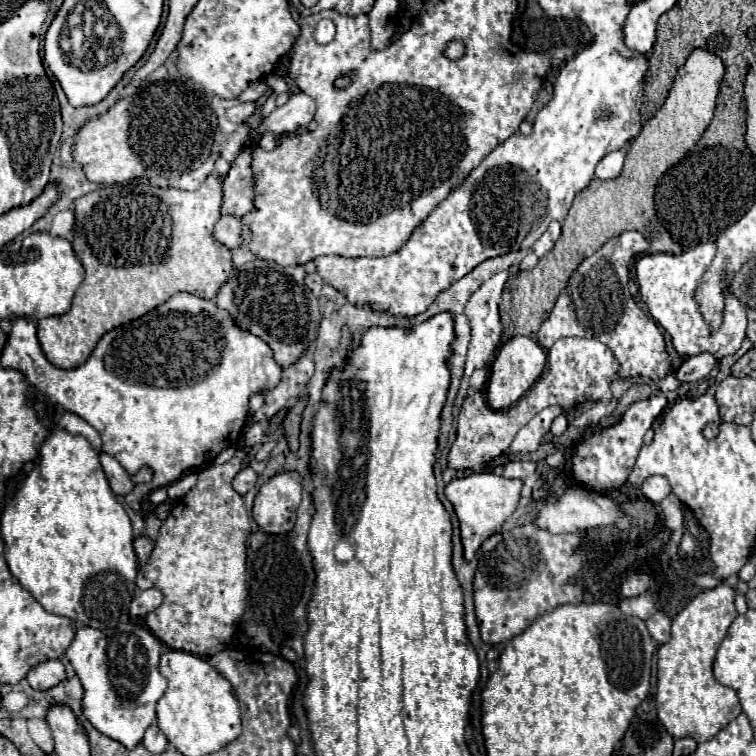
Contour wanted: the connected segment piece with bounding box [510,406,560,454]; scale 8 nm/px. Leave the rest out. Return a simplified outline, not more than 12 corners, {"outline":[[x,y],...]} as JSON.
{"outline":[[558,406],[538,412],[514,438],[510,453],[534,452]]}

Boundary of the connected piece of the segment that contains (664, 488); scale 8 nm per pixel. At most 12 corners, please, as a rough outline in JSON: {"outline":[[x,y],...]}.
{"outline":[[650,476],[642,492],[658,504],[672,492],[664,476]]}

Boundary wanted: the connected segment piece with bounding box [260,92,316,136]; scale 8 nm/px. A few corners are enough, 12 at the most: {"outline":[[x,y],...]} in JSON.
{"outline":[[292,94],[260,124],[260,136],[294,132],[314,118],[308,94]]}

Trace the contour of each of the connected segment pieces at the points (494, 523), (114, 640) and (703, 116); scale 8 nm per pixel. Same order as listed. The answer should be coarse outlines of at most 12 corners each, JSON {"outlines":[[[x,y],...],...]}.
{"outlines":[[[472,474],[446,484],[466,562],[520,500],[520,480]],[[140,624],[78,626],[82,710],[134,748],[166,692]],[[694,50],[622,174],[576,194],[556,246],[505,284],[502,342],[536,338],[576,266],[656,216],[662,174],[710,126],[724,64]]]}

